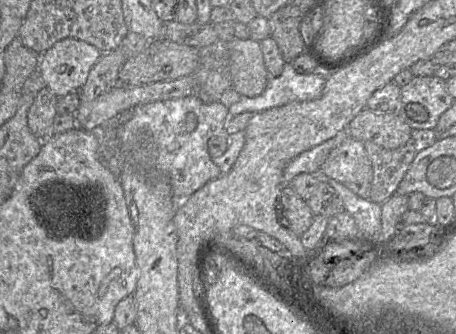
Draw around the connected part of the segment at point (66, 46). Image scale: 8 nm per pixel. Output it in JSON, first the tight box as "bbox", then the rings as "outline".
{"bbox":[38,38,101,98],"outline":[[[65,38],[58,41],[40,55],[38,73],[42,78],[42,87],[48,88],[58,98],[79,92],[101,55],[101,51],[96,47],[79,39]]]}

